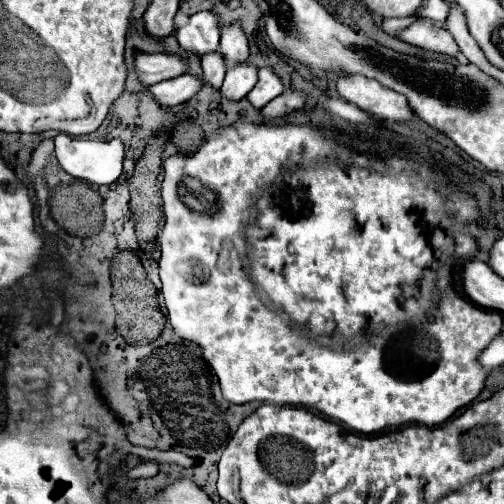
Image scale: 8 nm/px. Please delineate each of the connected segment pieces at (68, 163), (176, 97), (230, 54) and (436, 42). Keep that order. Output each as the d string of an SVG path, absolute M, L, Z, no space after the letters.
M58 134L54 138L56 146L56 158L60 166L72 176L80 178L92 184L112 184L120 172L122 172L122 160L124 160L124 144L120 140L84 140L84 138L72 138L66 134Z
M182 74L182 76L176 76L176 78L170 78L170 80L164 80L164 82L158 82L158 84L150 86L148 88L148 94L160 106L172 108L172 106L182 104L188 98L192 98L202 86L204 84L202 84L200 78L194 78L190 74Z
M238 24L222 28L218 50L224 52L224 60L228 60L228 64L240 64L248 60L248 38Z
M416 20L412 26L402 30L400 40L414 44L418 48L444 54L444 56L456 56L458 54L458 44L452 40L452 34L442 28L434 28L424 20Z

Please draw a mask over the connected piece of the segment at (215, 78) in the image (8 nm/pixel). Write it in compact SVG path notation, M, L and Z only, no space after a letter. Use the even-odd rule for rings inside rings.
M212 52L202 56L202 80L206 86L212 86L214 90L220 88L226 74L226 62L222 60L220 52Z

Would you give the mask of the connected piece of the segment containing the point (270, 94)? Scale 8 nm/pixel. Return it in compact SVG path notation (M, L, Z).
M260 68L258 70L258 82L256 88L252 88L252 92L248 92L246 100L254 106L254 108L264 108L272 98L276 98L282 92L282 82L280 78L270 70L270 68Z

